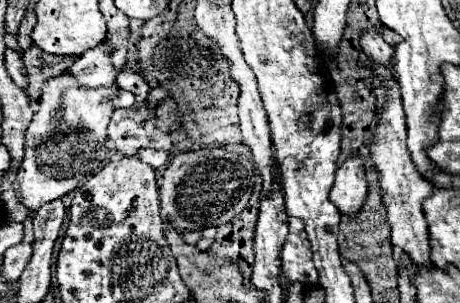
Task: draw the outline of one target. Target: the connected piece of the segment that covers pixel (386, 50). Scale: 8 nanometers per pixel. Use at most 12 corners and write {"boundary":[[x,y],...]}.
{"boundary":[[372,25],[360,37],[362,51],[376,63],[392,67],[394,47]]}

